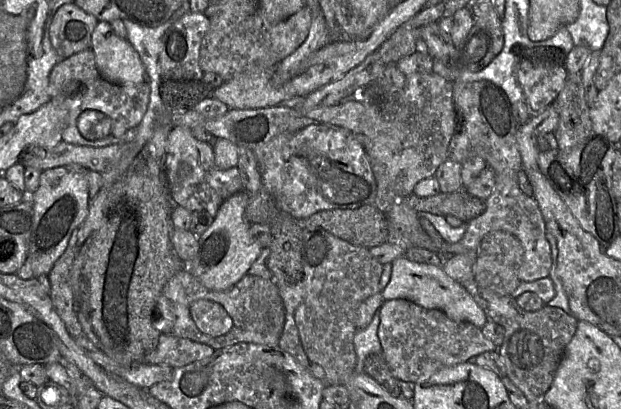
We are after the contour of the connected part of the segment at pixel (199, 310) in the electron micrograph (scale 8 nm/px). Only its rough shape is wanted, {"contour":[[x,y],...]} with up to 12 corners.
{"contour":[[195,300],[190,314],[210,337],[225,335],[232,320],[213,300]]}

